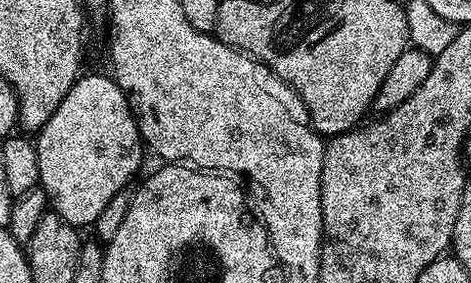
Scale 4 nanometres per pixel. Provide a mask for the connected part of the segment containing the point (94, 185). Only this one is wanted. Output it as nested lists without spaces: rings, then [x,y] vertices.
[[[83,73],[72,84],[68,96],[60,100],[60,108],[37,131],[36,145],[40,156],[40,189],[46,194],[49,209],[75,228],[93,227],[96,216],[108,208],[108,200],[127,189],[126,185],[142,166],[142,150],[144,154],[142,133],[138,131],[132,108],[109,73]]]

